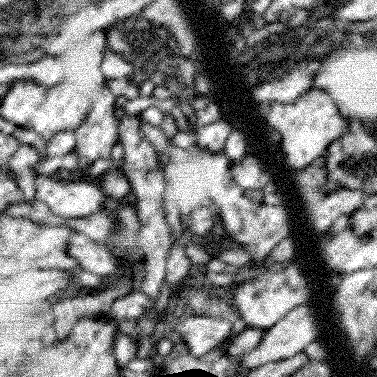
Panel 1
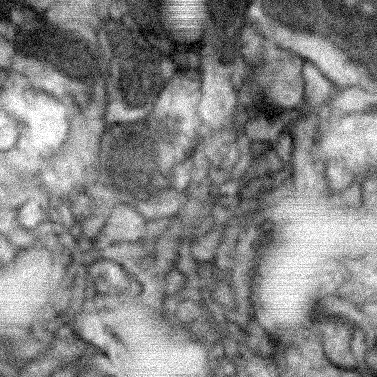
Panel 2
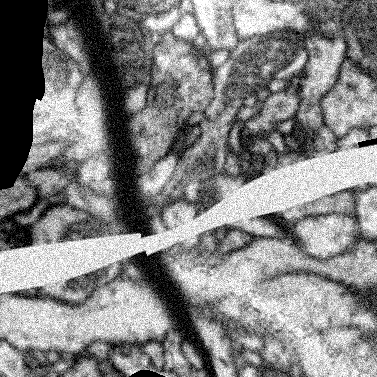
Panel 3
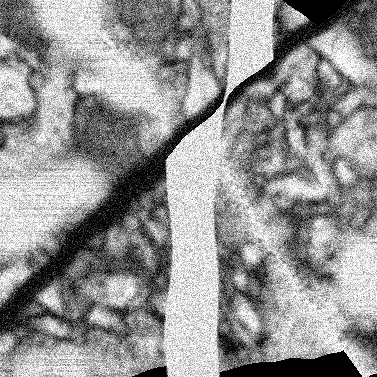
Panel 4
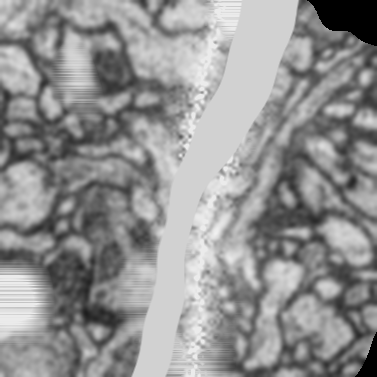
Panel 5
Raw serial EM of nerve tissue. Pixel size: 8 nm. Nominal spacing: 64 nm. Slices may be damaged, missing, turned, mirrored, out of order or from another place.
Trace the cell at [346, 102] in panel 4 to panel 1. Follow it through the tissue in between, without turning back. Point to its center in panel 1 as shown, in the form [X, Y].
[50, 72]

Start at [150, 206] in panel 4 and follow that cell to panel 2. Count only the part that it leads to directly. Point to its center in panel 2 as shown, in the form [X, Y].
[224, 295]

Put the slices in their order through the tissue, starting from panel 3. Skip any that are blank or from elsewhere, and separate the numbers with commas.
3, 5, 1, 2, 4

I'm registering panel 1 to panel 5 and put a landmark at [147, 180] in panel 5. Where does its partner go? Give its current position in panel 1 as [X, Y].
[243, 174]

